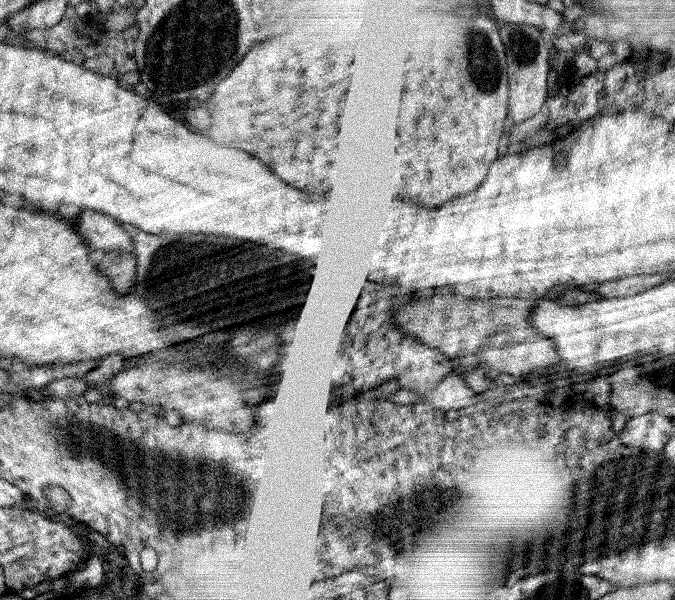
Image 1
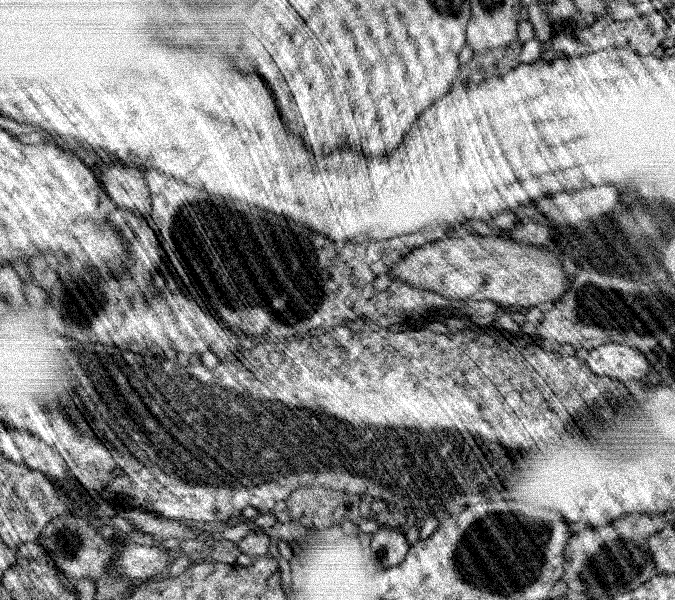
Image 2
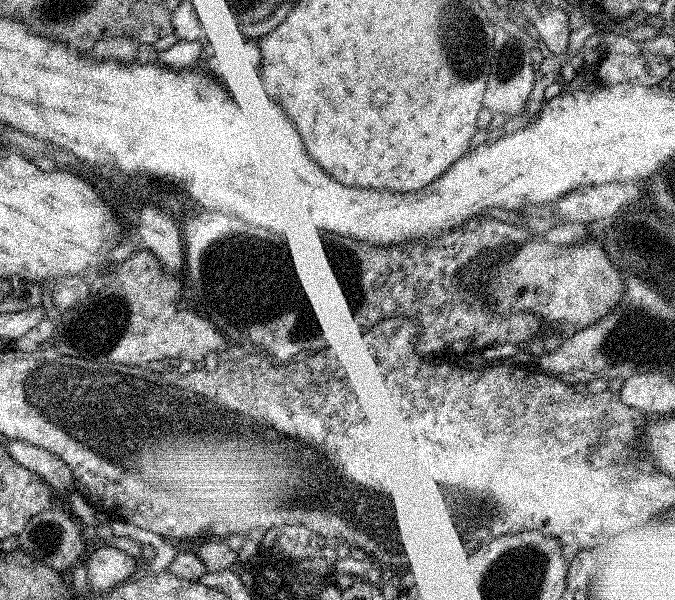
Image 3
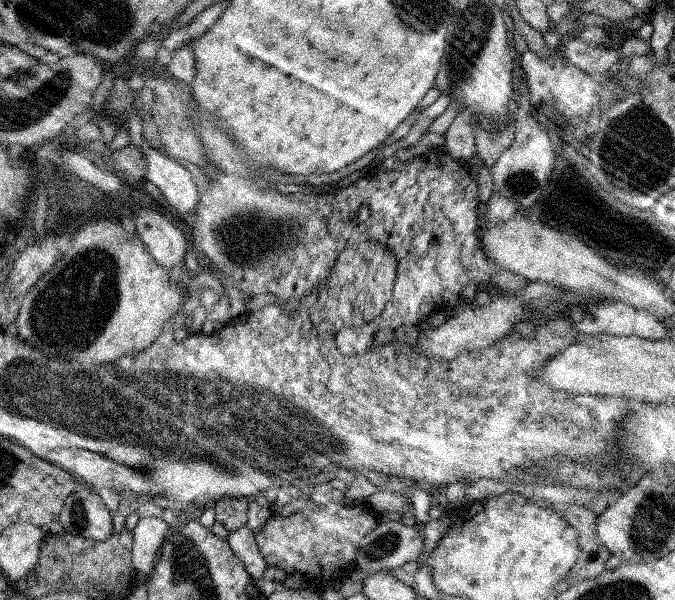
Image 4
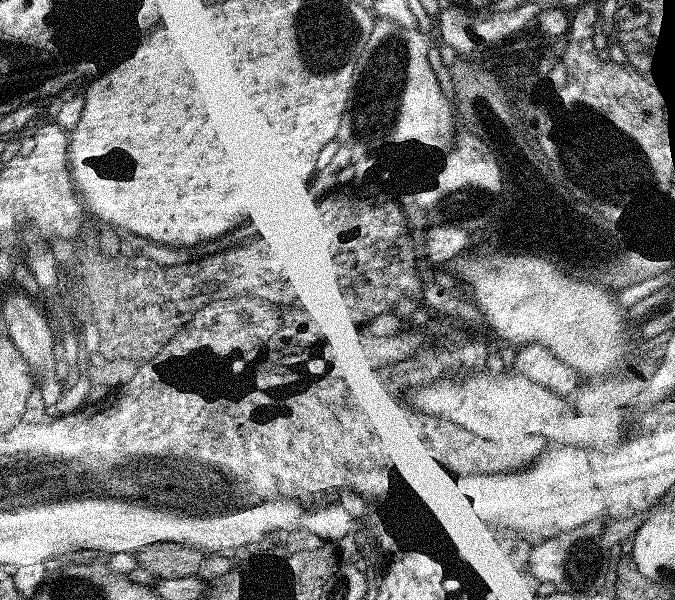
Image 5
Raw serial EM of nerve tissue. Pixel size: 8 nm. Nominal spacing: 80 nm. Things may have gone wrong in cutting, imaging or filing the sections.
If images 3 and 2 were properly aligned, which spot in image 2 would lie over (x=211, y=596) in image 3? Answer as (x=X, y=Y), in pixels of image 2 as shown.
(x=252, y=572)

